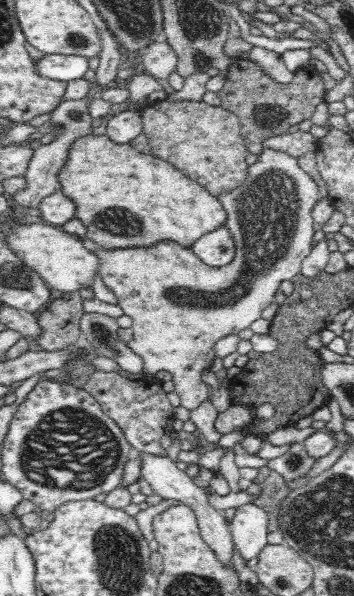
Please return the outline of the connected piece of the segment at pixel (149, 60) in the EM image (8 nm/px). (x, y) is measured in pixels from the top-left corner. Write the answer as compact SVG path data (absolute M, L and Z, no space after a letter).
M152 43L148 48L141 51L145 72L161 80L168 80L170 74L177 70L176 52L172 50L170 44Z

